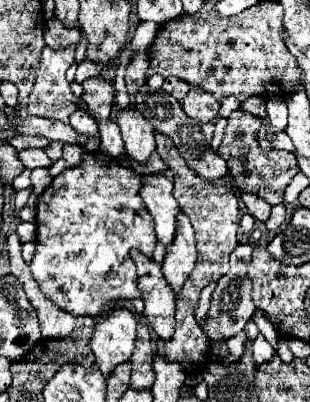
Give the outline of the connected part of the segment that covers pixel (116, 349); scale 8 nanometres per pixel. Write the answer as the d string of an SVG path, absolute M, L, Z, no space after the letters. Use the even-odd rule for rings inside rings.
M125 307L109 311L109 315L95 325L89 343L95 353L95 365L105 377L109 377L119 363L131 359L135 347L135 325L135 315Z

